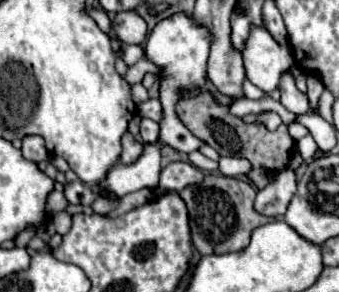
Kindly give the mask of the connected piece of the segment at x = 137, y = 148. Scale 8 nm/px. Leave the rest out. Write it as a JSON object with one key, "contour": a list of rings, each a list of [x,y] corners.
{"contour":[[[126,131],[124,137],[122,137],[122,157],[120,157],[120,161],[122,163],[132,163],[132,161],[138,159],[140,153],[142,153],[142,143],[138,143],[132,137],[132,133]]]}

